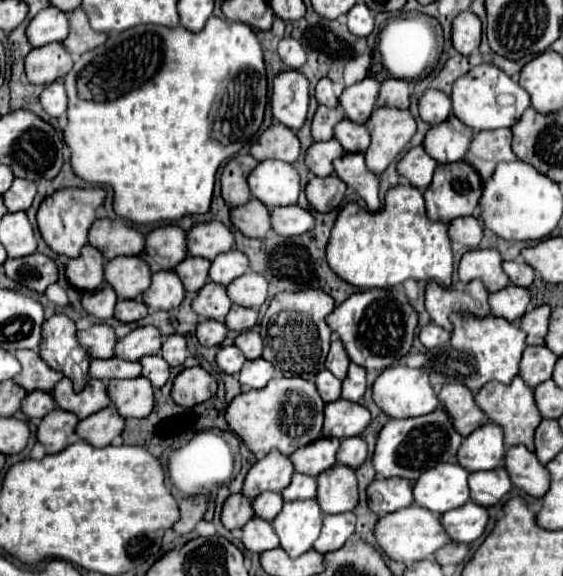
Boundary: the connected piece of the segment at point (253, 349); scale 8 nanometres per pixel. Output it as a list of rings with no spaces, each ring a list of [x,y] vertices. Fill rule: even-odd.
[[[244,331],[236,337],[234,345],[244,353],[246,359],[258,359],[262,355],[262,339],[256,331]]]

